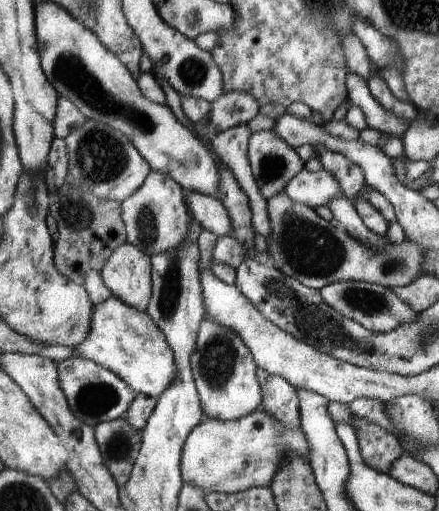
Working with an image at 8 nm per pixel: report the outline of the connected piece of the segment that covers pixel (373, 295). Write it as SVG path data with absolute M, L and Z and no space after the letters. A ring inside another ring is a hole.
M344 280L334 282L319 289L322 299L341 316L354 320L357 324L373 332L389 332L399 325L417 318L406 303L396 296L389 288L367 281Z

